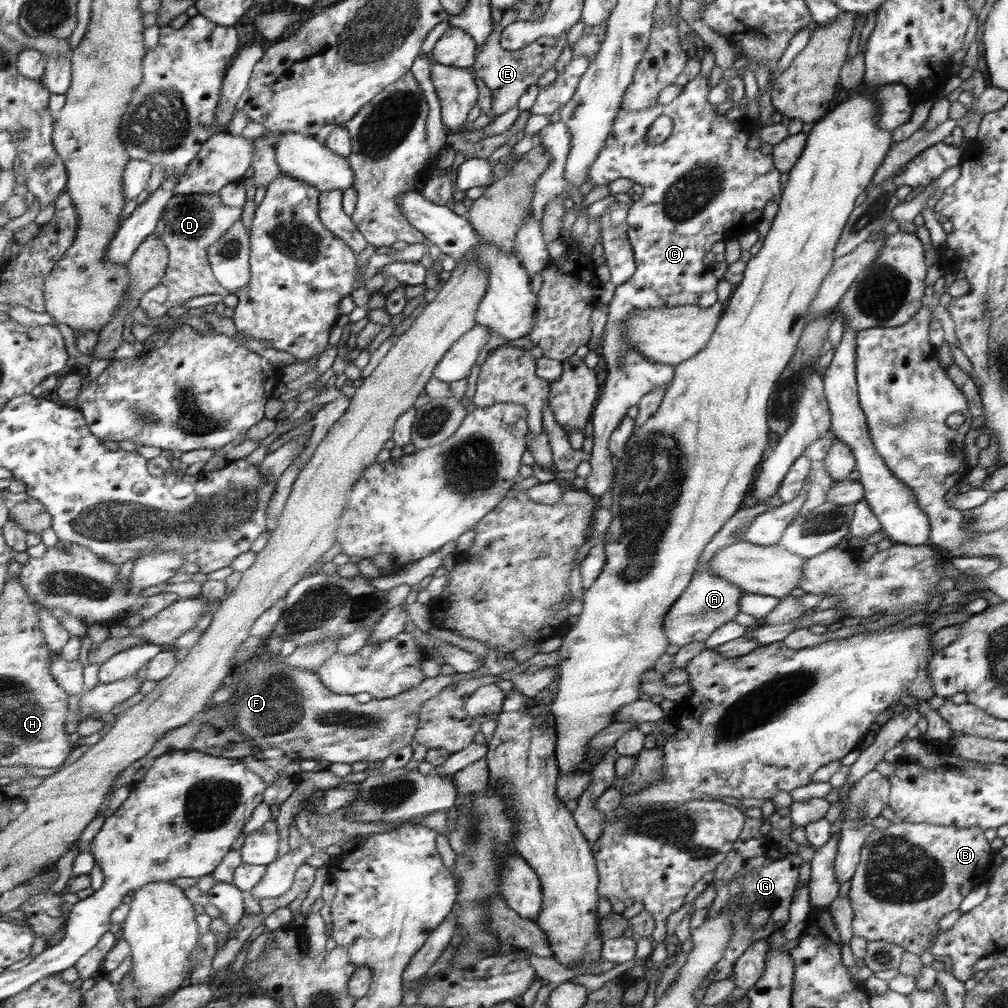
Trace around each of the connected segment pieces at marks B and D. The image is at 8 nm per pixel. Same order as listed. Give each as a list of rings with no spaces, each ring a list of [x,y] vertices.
[[[900,822],[870,832],[860,849],[860,863],[850,881],[847,895],[853,908],[852,932],[867,941],[885,940],[902,946],[919,957],[938,936],[938,922],[944,914],[958,910],[964,897],[988,874],[990,841],[980,828],[939,826]]]
[[[174,193],[172,198],[168,200],[162,215],[157,223],[157,228],[153,233],[155,238],[158,238],[165,244],[167,250],[170,252],[170,265],[168,266],[166,276],[160,285],[144,294],[140,298],[140,308],[143,308],[148,318],[158,318],[166,314],[169,308],[180,306],[184,304],[189,298],[196,298],[196,296],[206,296],[210,294],[218,294],[225,297],[229,293],[219,284],[211,270],[211,264],[207,259],[209,249],[215,245],[219,239],[241,219],[243,212],[242,208],[230,208],[222,204],[219,193],[188,193],[178,194]]]

